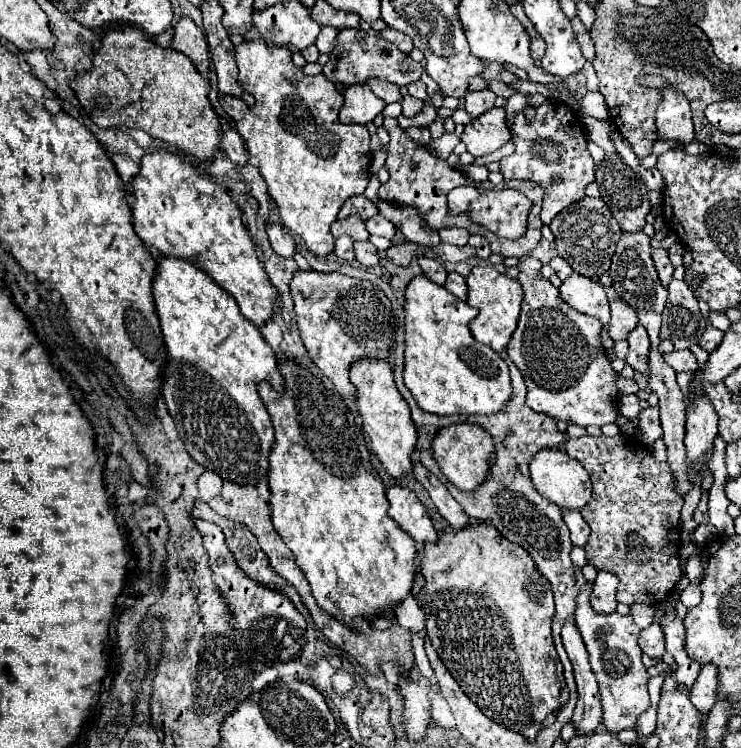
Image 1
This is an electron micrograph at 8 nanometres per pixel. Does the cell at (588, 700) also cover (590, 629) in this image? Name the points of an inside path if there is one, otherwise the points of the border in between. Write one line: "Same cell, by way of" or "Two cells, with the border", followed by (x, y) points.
Two cells, with the border (573, 621), (579, 628), (585, 647), (589, 652), (591, 669), (598, 683), (603, 710), (602, 724)

